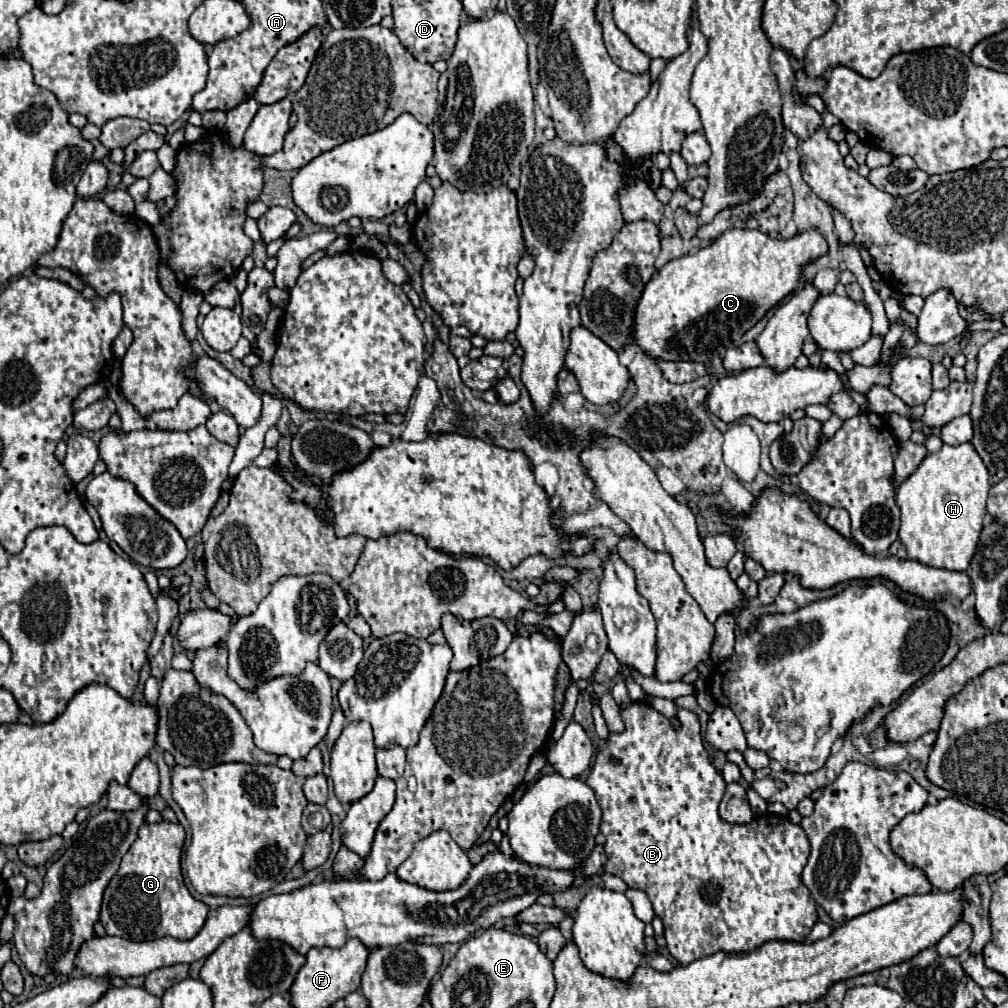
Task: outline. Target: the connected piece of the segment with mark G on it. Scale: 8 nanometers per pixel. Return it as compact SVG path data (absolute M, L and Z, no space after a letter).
M159 822L143 824L139 838L121 860L121 868L111 878L103 894L103 906L99 922L105 926L107 936L121 936L127 940L153 940L173 936L179 940L191 940L207 920L209 906L195 900L181 876L181 850L185 842L185 830L181 824Z

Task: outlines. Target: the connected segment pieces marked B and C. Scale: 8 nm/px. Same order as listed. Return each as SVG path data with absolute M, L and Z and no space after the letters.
M631 704L631 706L621 710L621 716L623 716L623 722L625 722L625 730L621 734L611 734L609 740L601 740L593 770L591 770L589 778L587 778L587 784L595 790L597 802L601 806L601 810L603 810L601 832L607 836L607 842L605 842L607 864L603 866L603 872L615 874L615 876L623 878L629 888L637 888L637 890L643 890L647 894L655 914L663 920L665 938L667 938L667 950L671 952L671 956L681 966L687 966L687 964L691 964L691 962L695 962L699 958L705 958L709 954L715 954L715 952L749 952L749 950L759 948L767 940L803 942L809 936L815 922L817 922L817 906L811 900L809 890L801 882L801 872L803 872L803 866L807 864L809 850L811 850L803 828L797 826L797 824L791 824L787 816L777 816L777 814L759 816L753 822L743 824L743 826L727 824L727 822L723 822L719 818L717 808L719 808L719 802L721 802L723 792L725 792L725 780L713 768L713 760L709 758L709 754L703 748L701 726L699 726L699 720L697 720L697 716L693 712L679 708L677 716L679 716L679 722L681 722L681 730L675 730L671 726L671 722L663 714L659 714L655 708L651 708L651 704Z
M731 228L723 236L715 238L707 248L695 254L669 260L655 276L645 284L643 296L635 308L635 328L631 332L635 344L655 360L689 360L709 364L713 352L731 348L729 340L737 344L741 336L755 326L769 308L791 294L797 288L801 266L827 252L825 238L815 230L807 230L789 240L775 240L759 230Z

